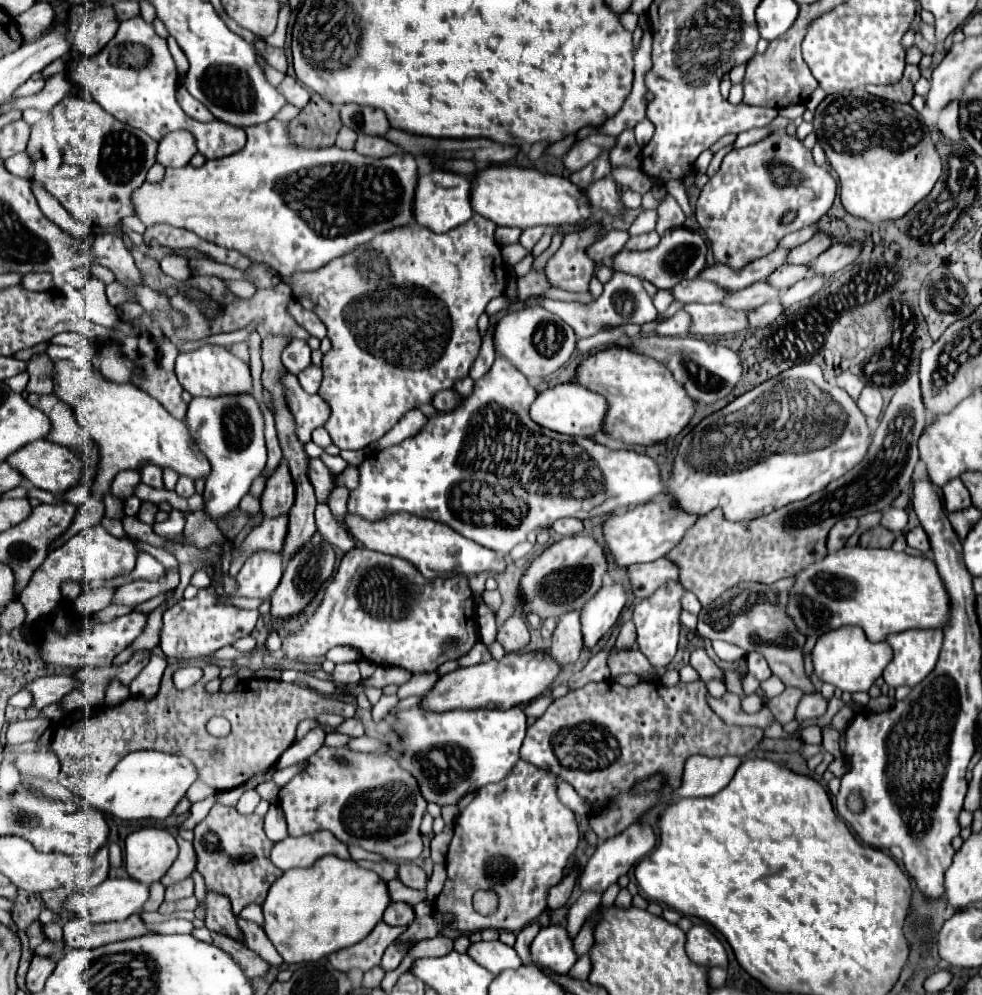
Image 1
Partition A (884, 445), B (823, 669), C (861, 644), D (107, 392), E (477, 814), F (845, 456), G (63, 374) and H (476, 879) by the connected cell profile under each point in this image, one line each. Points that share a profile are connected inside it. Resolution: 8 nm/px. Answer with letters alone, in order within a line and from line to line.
A
B C
D G
E H
F

